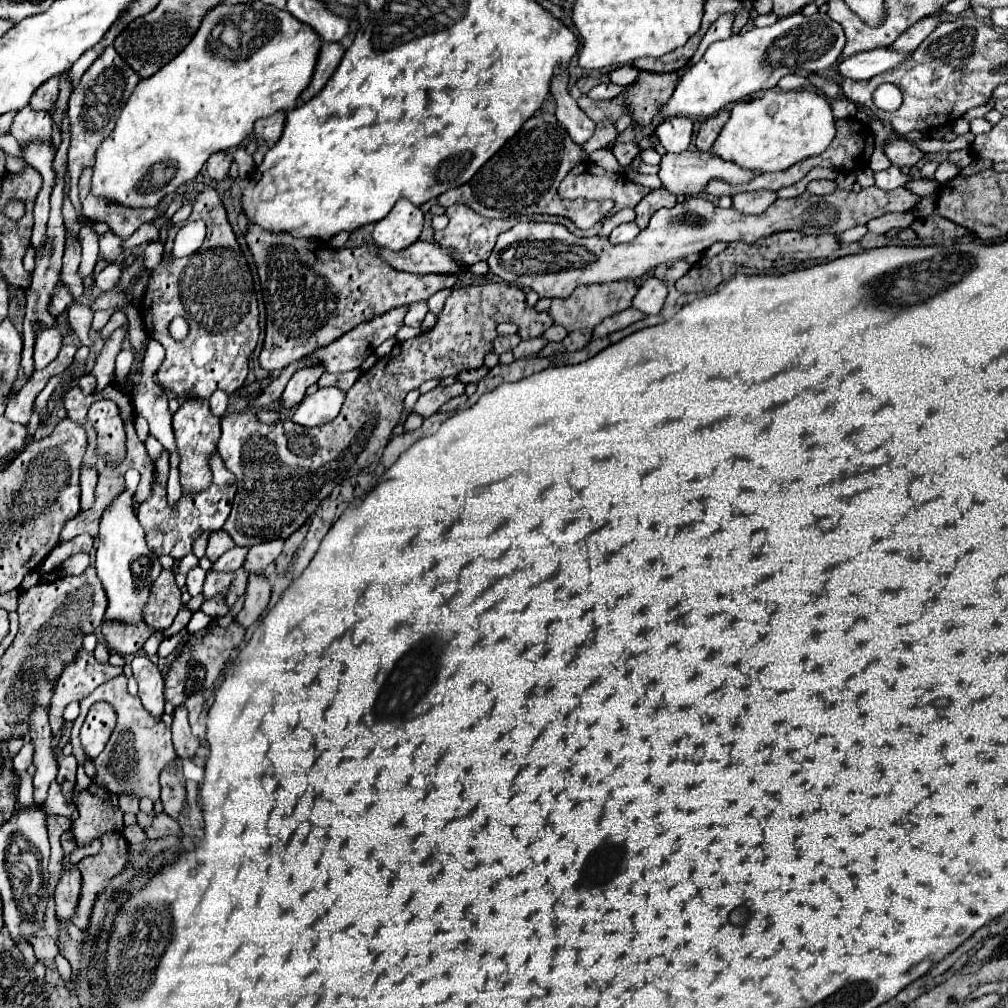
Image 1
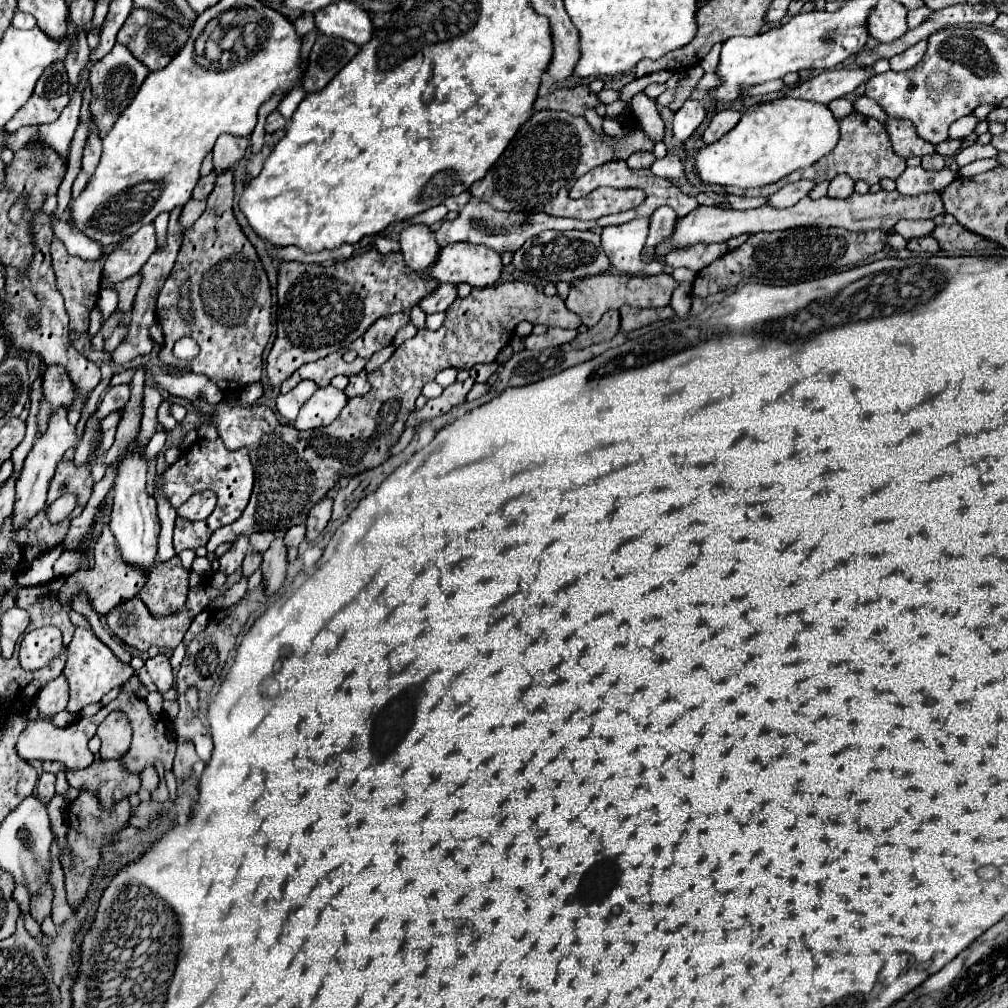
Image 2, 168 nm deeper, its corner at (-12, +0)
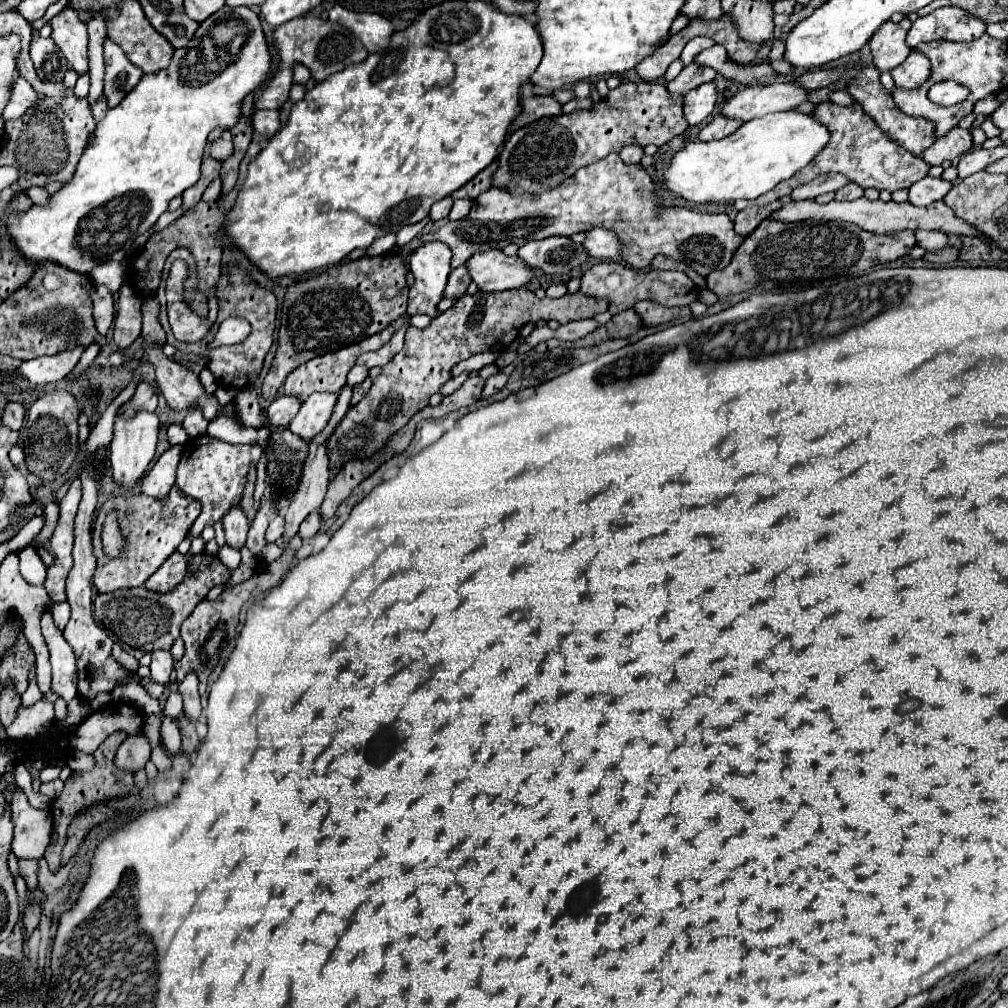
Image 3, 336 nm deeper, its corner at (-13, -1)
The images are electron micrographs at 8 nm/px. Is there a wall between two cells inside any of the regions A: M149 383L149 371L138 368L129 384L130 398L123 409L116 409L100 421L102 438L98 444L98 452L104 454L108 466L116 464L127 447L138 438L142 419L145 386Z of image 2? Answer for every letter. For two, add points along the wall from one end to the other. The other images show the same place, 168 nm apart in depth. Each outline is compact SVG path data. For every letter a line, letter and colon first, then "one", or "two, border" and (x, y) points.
A: two, border (123, 409), (115, 431), (114, 440), (105, 454)

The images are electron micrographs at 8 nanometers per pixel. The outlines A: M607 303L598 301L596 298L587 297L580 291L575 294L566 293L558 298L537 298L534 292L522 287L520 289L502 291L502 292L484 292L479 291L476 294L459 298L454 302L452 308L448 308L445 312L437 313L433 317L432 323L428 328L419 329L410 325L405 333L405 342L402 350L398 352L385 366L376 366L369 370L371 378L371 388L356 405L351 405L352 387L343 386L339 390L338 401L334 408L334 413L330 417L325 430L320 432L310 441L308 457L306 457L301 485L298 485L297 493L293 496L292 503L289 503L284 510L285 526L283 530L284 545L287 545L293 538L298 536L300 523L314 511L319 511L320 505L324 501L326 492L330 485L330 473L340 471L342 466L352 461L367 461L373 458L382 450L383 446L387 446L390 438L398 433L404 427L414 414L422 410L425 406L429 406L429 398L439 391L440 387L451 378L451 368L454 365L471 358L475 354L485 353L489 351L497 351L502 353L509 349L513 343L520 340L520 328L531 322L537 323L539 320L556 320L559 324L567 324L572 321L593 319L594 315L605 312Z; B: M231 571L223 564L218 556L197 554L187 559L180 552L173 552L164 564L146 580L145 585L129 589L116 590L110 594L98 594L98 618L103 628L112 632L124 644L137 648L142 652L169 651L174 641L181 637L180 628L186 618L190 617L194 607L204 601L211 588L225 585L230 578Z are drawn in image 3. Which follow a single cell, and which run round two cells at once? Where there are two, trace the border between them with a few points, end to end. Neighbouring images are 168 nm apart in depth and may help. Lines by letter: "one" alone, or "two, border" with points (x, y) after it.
A: two, border (351, 405), (324, 442), (328, 467), (331, 470)
B: two, border (187, 559), (185, 575), (179, 584), (169, 592), (158, 593), (144, 587)

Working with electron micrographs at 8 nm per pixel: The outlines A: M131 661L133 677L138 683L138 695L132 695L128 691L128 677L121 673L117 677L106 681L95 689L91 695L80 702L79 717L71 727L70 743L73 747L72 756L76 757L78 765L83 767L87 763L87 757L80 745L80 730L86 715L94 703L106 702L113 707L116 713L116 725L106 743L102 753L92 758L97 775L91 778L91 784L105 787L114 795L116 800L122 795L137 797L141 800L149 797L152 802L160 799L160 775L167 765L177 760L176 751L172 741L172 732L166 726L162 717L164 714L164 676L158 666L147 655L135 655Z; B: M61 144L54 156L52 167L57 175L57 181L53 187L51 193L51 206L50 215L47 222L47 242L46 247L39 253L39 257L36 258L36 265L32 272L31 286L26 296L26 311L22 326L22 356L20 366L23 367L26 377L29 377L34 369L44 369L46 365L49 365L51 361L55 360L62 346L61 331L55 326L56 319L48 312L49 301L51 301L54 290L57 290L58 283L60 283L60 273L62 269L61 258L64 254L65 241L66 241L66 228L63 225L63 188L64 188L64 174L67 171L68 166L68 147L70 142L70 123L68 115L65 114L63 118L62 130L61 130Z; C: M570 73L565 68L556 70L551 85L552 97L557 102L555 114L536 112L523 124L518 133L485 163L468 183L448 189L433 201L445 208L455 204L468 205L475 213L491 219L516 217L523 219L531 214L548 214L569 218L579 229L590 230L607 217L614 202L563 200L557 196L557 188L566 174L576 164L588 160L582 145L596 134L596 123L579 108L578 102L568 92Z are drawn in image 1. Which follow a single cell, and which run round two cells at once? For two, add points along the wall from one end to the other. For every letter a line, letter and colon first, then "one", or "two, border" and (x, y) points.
A: two, border (138, 695), (142, 706), (157, 720), (161, 720)
B: two, border (54, 325), (45, 325), (37, 321), (31, 324), (35, 331), (32, 352), (34, 368)
C: two, border (554, 114), (568, 136), (581, 146)

